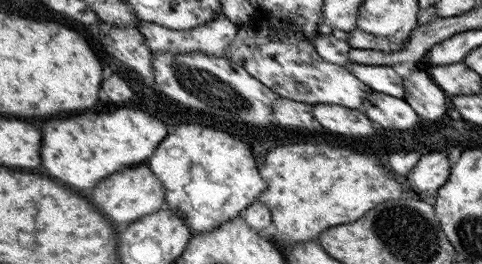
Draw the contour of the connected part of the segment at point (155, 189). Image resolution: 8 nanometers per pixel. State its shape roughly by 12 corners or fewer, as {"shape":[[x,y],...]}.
{"shape":[[148,165],[112,173],[92,201],[114,225],[164,208]]}

